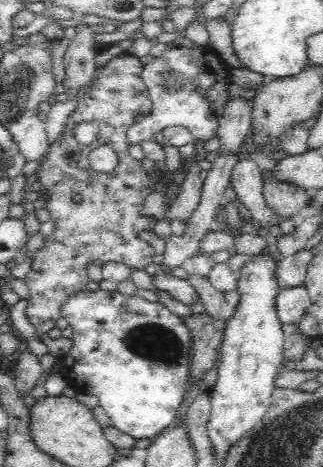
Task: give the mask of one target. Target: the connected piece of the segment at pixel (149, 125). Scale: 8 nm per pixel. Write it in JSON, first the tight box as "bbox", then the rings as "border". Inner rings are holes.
{"bbox":[128,41,236,144],"border":[[[212,41],[190,47],[173,46],[161,55],[142,65],[144,70],[144,88],[152,101],[151,112],[146,116],[137,115],[136,125],[128,130],[130,144],[142,144],[154,140],[154,135],[168,127],[181,126],[189,130],[194,142],[207,142],[218,135],[221,119],[226,108],[236,99],[230,93],[230,85],[234,85],[229,66],[220,58]]]}

